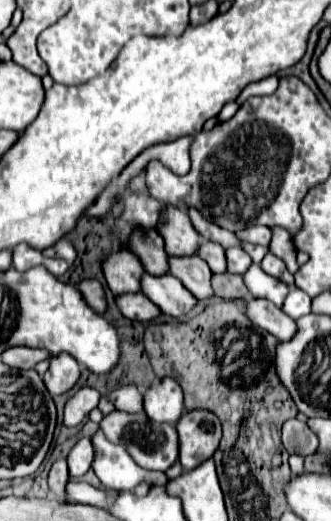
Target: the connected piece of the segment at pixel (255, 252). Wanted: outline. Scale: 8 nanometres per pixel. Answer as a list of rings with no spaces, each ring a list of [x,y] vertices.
[[[242,241],[242,249],[246,249],[246,253],[252,257],[254,263],[260,263],[262,257],[268,253],[268,247],[262,247],[262,245],[252,245],[252,243],[246,243]]]

